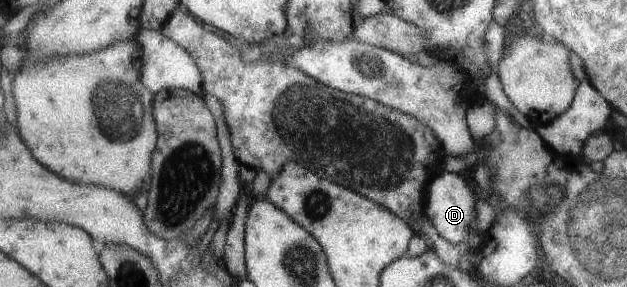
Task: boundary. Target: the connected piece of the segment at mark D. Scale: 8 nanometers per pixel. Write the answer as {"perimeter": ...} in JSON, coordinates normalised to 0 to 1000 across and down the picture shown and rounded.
{"perimeter":[[[703,592],[681,641],[676,746],[695,791],[695,801],[721,850],[746,840],[753,875],[762,871],[769,819],[761,812],[758,767],[758,704],[764,679],[758,676],[746,634],[734,613],[734,599],[719,603]]]}

